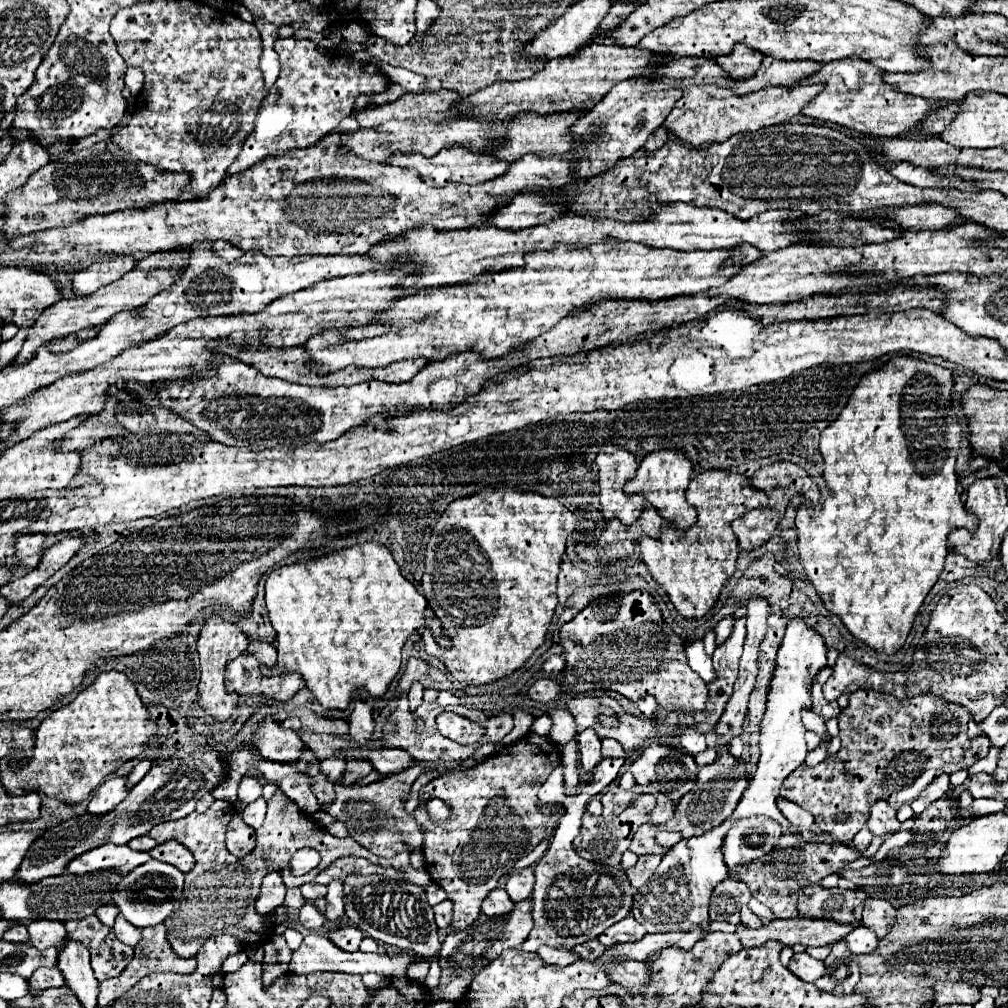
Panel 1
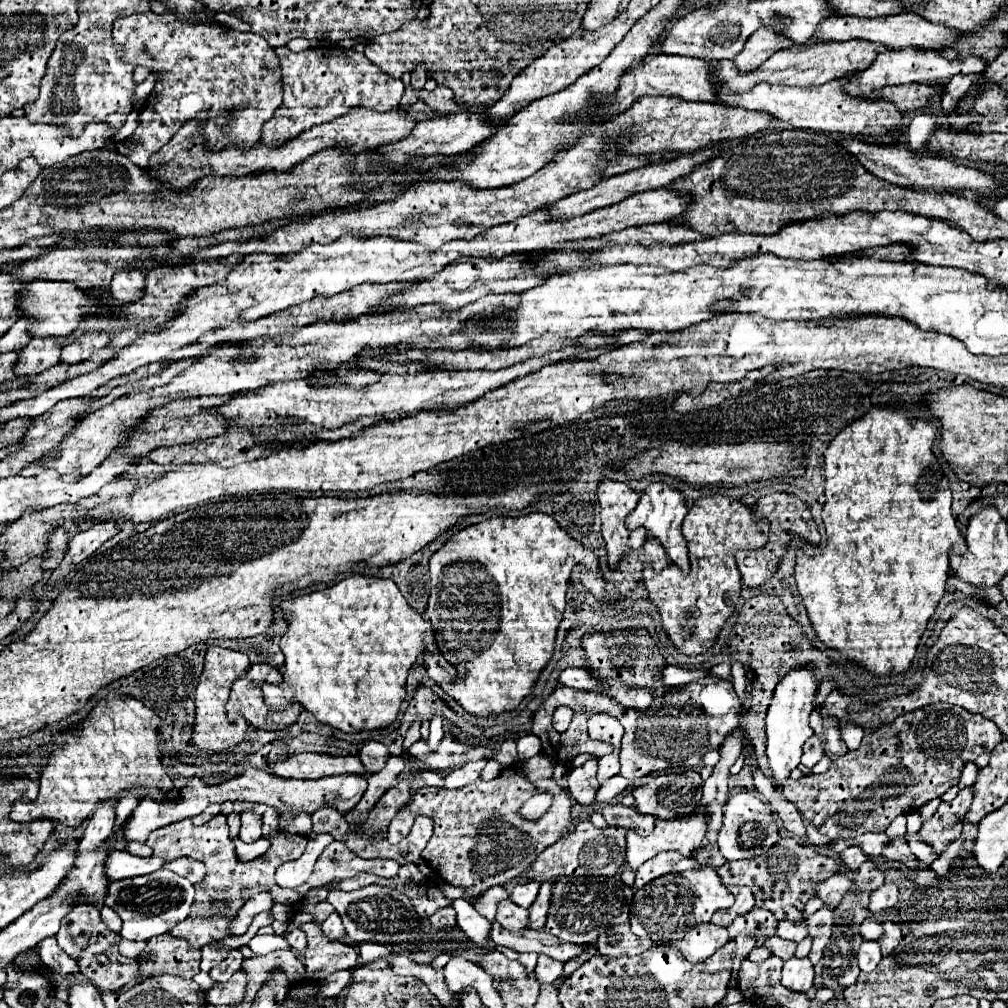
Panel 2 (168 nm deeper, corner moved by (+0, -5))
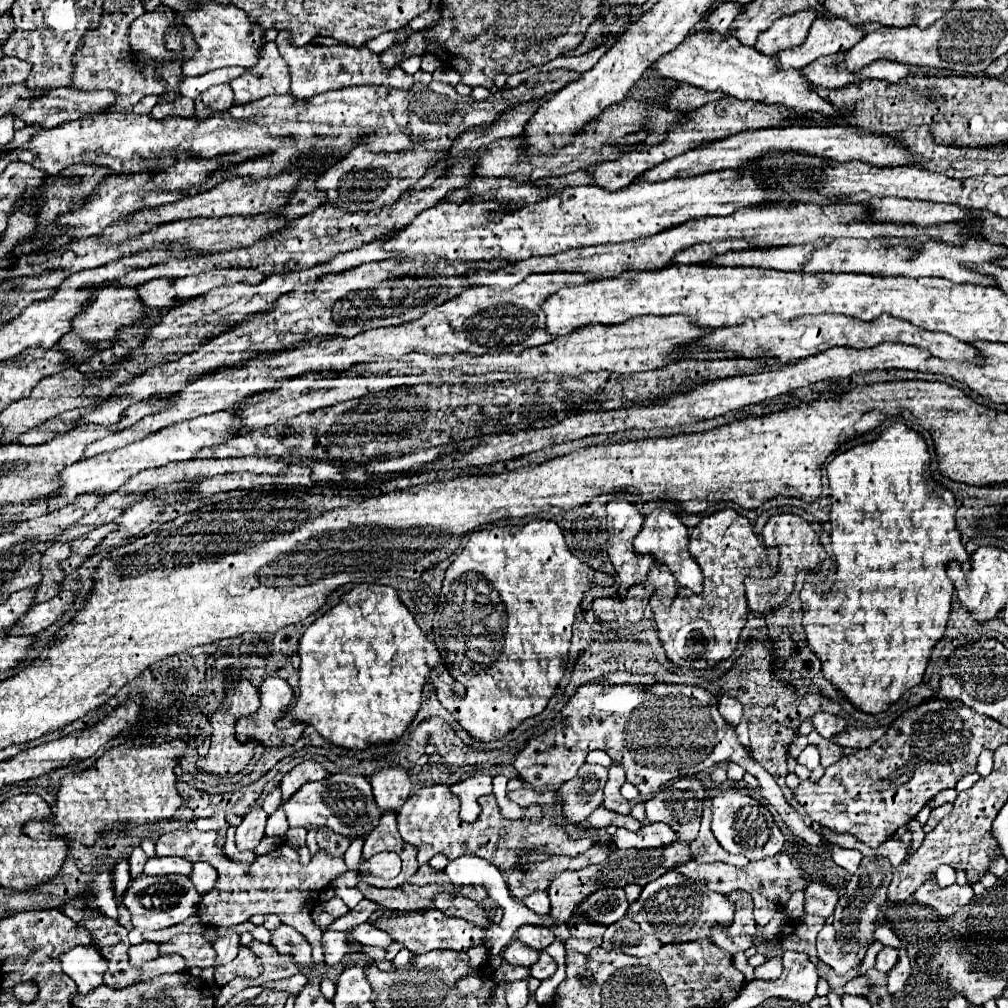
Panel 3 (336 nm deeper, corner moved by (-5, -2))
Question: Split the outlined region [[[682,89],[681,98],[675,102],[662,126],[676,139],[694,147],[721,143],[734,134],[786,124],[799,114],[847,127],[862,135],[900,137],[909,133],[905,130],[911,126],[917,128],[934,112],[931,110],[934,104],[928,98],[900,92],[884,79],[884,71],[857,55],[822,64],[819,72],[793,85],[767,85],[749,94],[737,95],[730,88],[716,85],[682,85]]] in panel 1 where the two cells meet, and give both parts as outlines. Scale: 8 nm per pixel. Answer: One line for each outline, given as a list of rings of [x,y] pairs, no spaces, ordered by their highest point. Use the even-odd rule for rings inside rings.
[[[857,55],[822,64],[821,70],[808,77],[806,83],[824,83],[825,89],[804,106],[804,116],[847,127],[862,135],[905,136],[909,133],[905,130],[911,126],[917,128],[934,112],[931,110],[934,104],[928,98],[900,92],[884,79],[884,71]]]
[[[802,78],[793,85],[767,85],[749,94],[737,95],[730,88],[716,85],[682,85],[683,94],[671,113],[667,115],[663,127],[673,133],[676,139],[700,147],[712,142],[723,142],[734,134],[750,133],[766,126],[786,124],[802,114],[804,106],[825,89],[824,83],[806,83]]]

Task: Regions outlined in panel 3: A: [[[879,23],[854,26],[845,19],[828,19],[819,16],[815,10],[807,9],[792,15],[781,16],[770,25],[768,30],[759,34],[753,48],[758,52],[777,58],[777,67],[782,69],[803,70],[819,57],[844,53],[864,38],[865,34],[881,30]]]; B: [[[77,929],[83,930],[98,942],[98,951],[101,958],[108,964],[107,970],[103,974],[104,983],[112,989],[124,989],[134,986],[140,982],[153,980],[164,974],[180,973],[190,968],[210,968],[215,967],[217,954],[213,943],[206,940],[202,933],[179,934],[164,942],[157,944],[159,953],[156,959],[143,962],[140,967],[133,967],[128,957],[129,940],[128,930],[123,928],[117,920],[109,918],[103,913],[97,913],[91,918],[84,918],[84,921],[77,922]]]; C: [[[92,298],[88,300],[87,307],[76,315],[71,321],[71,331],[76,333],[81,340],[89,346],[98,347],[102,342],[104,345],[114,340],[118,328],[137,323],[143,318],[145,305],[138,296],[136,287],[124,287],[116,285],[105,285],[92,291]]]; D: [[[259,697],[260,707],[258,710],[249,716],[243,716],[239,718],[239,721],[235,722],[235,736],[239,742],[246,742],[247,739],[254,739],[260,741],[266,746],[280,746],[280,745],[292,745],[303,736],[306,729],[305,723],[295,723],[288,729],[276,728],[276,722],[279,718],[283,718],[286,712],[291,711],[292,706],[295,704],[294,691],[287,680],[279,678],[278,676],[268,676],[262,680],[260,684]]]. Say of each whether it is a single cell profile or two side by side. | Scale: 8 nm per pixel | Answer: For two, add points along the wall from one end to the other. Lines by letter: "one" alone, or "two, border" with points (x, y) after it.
A: two, border (819, 16), (813, 20), (805, 38), (800, 43), (793, 47), (785, 48), (777, 57)
B: two, border (160, 954), (178, 954), (183, 959), (187, 969)
C: one
D: one

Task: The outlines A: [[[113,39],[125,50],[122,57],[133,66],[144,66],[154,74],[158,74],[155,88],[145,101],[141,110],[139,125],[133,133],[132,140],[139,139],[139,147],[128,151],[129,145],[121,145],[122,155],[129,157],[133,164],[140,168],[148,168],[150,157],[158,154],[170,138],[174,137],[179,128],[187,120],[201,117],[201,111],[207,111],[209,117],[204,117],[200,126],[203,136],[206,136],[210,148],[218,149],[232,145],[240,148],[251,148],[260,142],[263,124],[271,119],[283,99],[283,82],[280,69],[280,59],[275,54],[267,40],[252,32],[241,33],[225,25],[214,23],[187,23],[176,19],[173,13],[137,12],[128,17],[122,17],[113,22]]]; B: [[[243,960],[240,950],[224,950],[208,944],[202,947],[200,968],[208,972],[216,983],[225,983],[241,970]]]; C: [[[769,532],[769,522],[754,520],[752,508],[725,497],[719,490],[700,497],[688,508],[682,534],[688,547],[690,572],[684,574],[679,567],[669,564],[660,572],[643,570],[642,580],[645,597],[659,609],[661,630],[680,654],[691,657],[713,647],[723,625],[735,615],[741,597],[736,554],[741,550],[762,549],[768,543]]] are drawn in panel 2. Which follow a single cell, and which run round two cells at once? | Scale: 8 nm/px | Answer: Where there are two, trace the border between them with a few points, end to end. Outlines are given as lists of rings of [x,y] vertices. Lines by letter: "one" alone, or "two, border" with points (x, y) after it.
A: one
B: two, border (230, 950), (217, 964), (207, 971)
C: one

